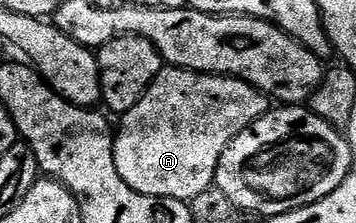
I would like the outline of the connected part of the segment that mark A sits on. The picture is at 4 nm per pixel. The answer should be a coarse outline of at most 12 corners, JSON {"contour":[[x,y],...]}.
{"contour":[[161,68],[114,133],[118,175],[190,203],[268,112],[239,77]]}

